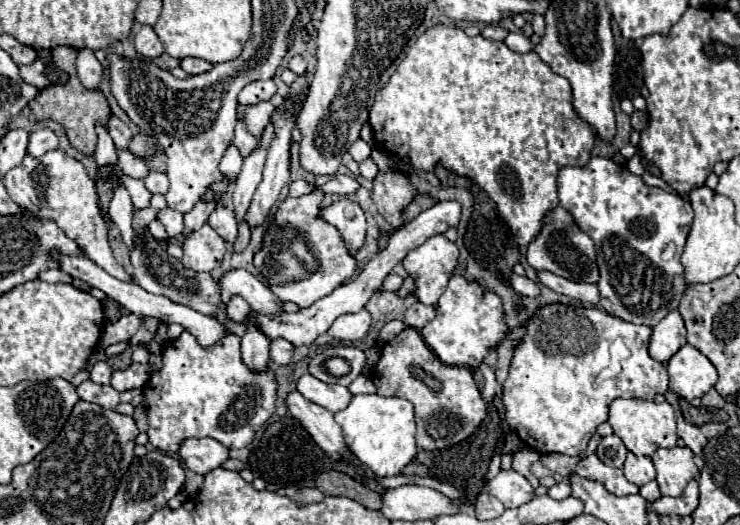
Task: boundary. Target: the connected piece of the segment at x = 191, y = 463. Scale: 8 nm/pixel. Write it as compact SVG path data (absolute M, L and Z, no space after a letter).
M195 437L183 439L177 453L187 469L201 475L209 473L211 469L217 469L229 457L229 449L223 447L219 441L195 439Z

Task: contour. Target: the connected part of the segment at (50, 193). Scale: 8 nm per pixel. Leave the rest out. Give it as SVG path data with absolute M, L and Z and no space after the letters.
M55 149L51 153L45 153L43 157L31 157L27 155L21 165L13 167L5 177L3 185L9 193L9 197L23 209L29 209L41 219L55 221L57 227L65 231L69 239L73 239L81 251L99 267L103 267L109 275L131 281L129 275L123 271L123 267L115 261L113 251L109 247L109 233L107 225L103 221L95 181L87 175L87 169L83 163L73 159L71 155Z

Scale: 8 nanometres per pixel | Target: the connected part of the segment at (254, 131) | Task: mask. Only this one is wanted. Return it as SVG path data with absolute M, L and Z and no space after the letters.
M261 101L253 107L241 107L239 115L245 119L247 123L247 131L255 137L261 137L269 117L271 117L271 103L269 101Z

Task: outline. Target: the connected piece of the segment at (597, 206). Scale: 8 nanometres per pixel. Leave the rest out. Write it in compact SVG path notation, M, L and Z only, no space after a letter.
M591 157L591 161L587 163L587 167L563 167L559 171L559 179L557 179L557 187L559 187L559 201L561 205L575 217L575 223L595 241L595 247L597 247L597 265L599 265L599 271L601 271L601 279L597 283L599 287L599 307L605 309L607 313L615 315L615 317L621 317L623 321L629 321L629 323L637 323L637 325L657 325L669 311L677 309L681 297L683 297L683 291L687 287L685 283L685 267L681 265L681 251L685 247L685 239L687 239L687 233L691 229L691 221L693 221L693 209L691 209L691 203L675 193L669 193L665 189L659 189L659 187L647 187L643 183L641 177L633 175L625 165L617 165L609 159L603 159L603 157Z

